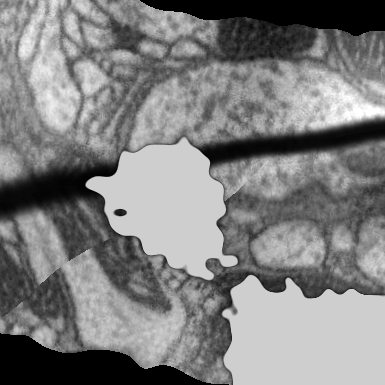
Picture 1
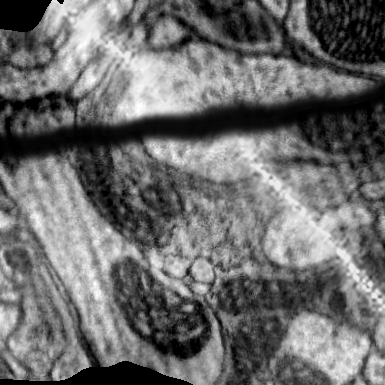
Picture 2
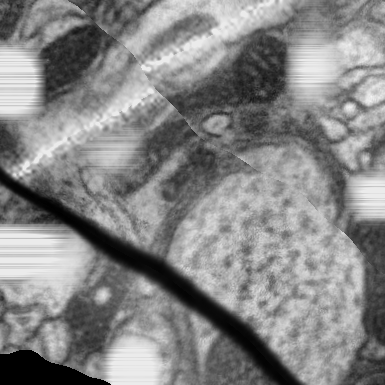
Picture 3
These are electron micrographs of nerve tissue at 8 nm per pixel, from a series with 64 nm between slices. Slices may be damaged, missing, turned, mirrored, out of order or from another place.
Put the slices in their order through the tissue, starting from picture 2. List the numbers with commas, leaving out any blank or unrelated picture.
2, 1, 3

